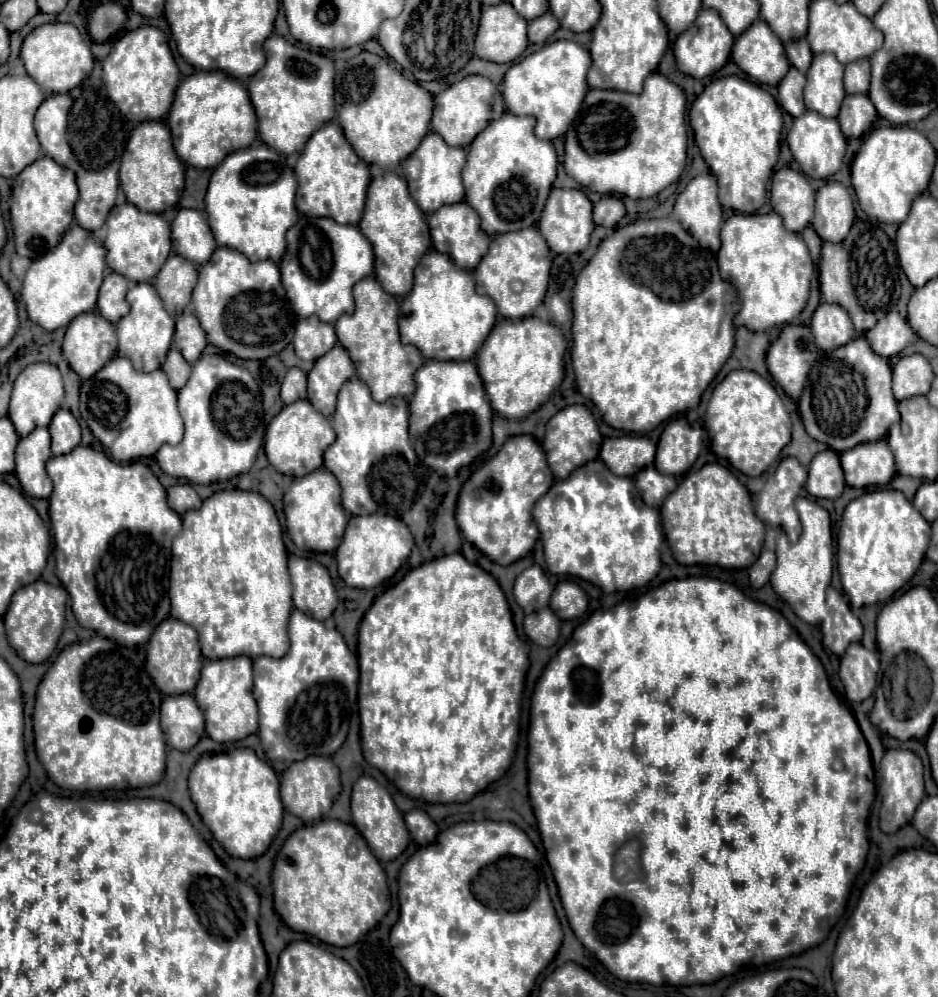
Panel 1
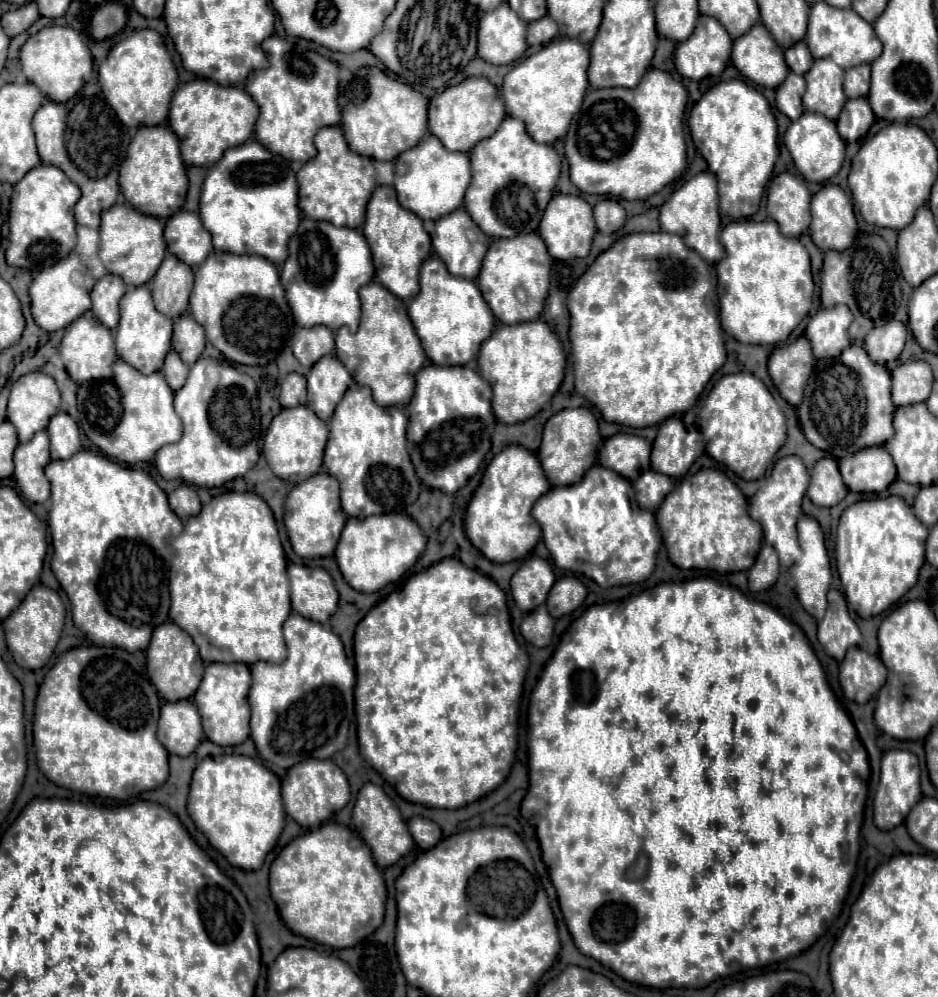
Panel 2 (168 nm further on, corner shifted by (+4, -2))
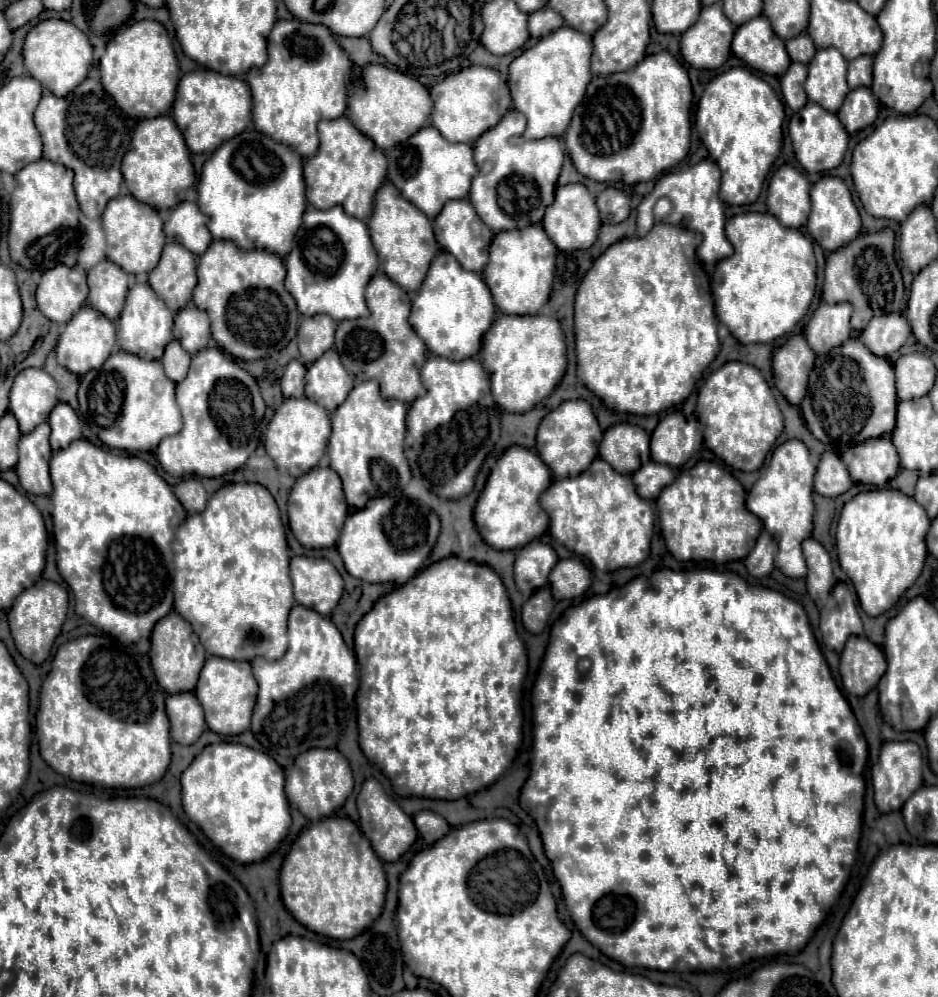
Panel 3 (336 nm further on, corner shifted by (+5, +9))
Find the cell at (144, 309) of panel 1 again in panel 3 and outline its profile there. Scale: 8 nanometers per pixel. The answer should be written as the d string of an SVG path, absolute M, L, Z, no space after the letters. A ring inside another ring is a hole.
M135 284L125 300L125 308L117 320L117 344L123 352L135 354L145 360L159 360L167 342L171 342L173 312L155 296L149 284Z

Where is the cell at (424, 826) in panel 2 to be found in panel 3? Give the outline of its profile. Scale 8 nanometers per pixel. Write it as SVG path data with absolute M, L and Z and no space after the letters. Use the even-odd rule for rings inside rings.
M423 810L419 814L413 816L415 820L415 826L421 834L421 838L427 842L427 844L435 844L435 840L443 838L447 832L449 832L449 824L443 816L431 812L431 810Z

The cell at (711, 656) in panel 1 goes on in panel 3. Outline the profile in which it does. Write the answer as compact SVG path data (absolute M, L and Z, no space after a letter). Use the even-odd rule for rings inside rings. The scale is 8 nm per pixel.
M669 568L655 570L649 576L639 576L627 582L625 586L614 588L603 596L591 596L575 610L567 610L552 627L549 644L537 676L532 692L533 704L533 724L535 724L535 740L533 740L533 758L531 758L531 772L535 772L535 794L521 794L519 802L521 808L535 820L545 854L551 860L553 873L561 886L565 906L573 916L573 922L581 928L581 934L597 946L605 956L621 962L623 966L643 966L651 970L733 970L749 960L763 958L763 956L773 956L773 954L797 954L805 948L805 944L811 940L815 930L825 918L825 908L831 906L829 902L835 902L839 894L845 888L845 882L851 874L851 866L855 862L855 852L857 852L857 842L861 834L861 812L863 812L863 794L865 794L865 780L863 780L863 770L867 764L868 745L865 736L859 728L859 724L853 711L841 694L835 680L831 678L829 666L819 650L819 644L815 642L813 630L809 626L807 614L801 604L793 602L787 596L763 596L763 592L771 592L771 588L755 588L749 586L739 574L735 572L723 572L707 569L695 569L691 571L675 571ZM589 658L591 668L581 672L579 670L579 660Z

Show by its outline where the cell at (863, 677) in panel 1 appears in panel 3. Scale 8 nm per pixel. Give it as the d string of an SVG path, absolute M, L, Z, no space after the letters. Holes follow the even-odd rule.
M851 636L841 654L841 680L847 694L865 696L875 688L887 670L885 656L879 646L875 646L865 636Z

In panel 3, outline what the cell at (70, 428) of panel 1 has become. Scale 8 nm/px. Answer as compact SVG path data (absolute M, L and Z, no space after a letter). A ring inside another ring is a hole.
M57 404L49 416L51 424L51 448L57 452L67 448L73 440L81 438L81 424L75 410L69 404Z

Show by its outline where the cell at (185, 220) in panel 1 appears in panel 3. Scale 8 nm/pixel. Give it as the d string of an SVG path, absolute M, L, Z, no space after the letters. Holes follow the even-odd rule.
M183 202L171 212L169 220L163 224L163 232L167 239L179 242L189 252L201 256L213 240L207 222L209 216L203 216L195 202Z

